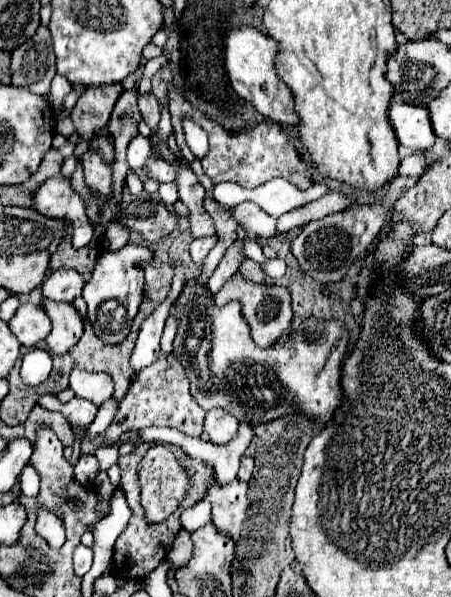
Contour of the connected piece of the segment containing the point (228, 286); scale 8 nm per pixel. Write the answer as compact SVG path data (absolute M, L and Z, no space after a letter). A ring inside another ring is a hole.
M235 276L229 282L225 282L225 286L213 296L213 302L219 308L223 308L225 304L229 304L233 300L237 300L241 304L243 318L251 328L251 338L259 348L269 348L269 346L277 344L283 336L289 334L293 312L291 312L291 296L289 296L287 288L275 286L275 284L267 284L267 286L253 284L253 282L243 280L241 276Z

